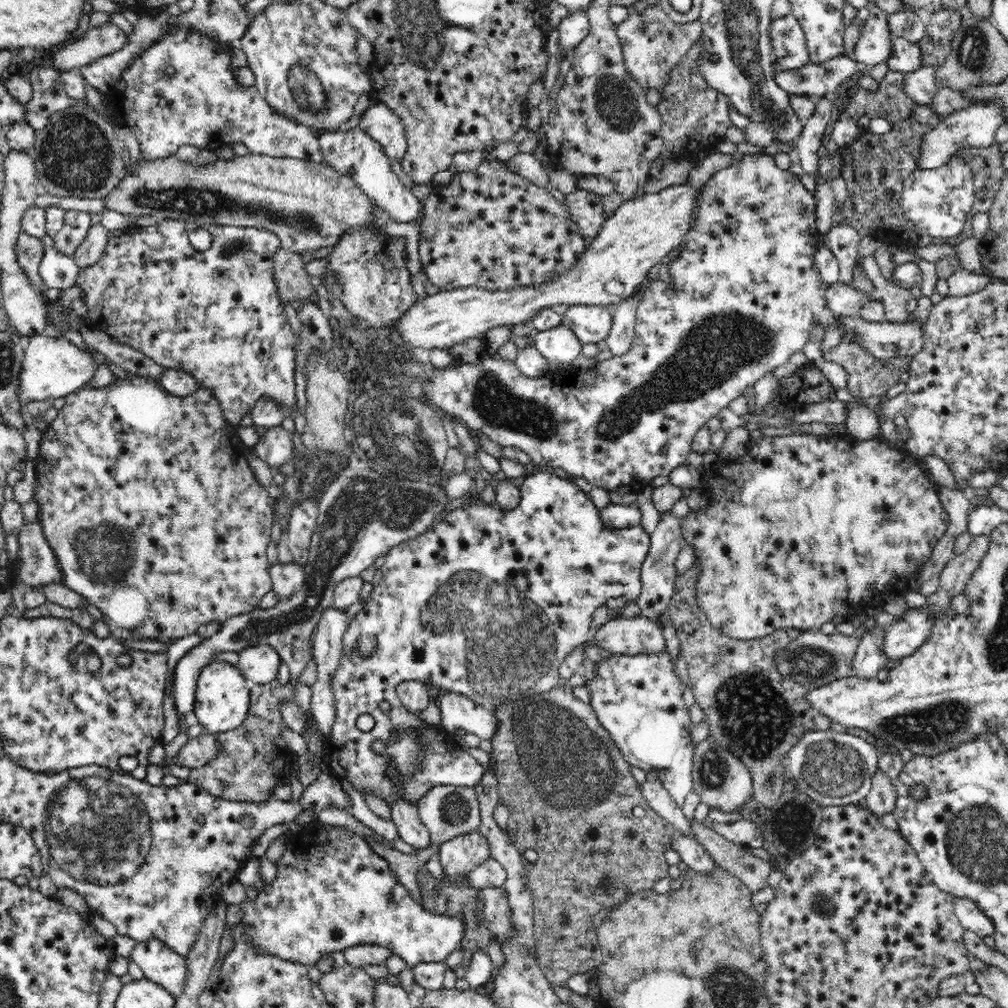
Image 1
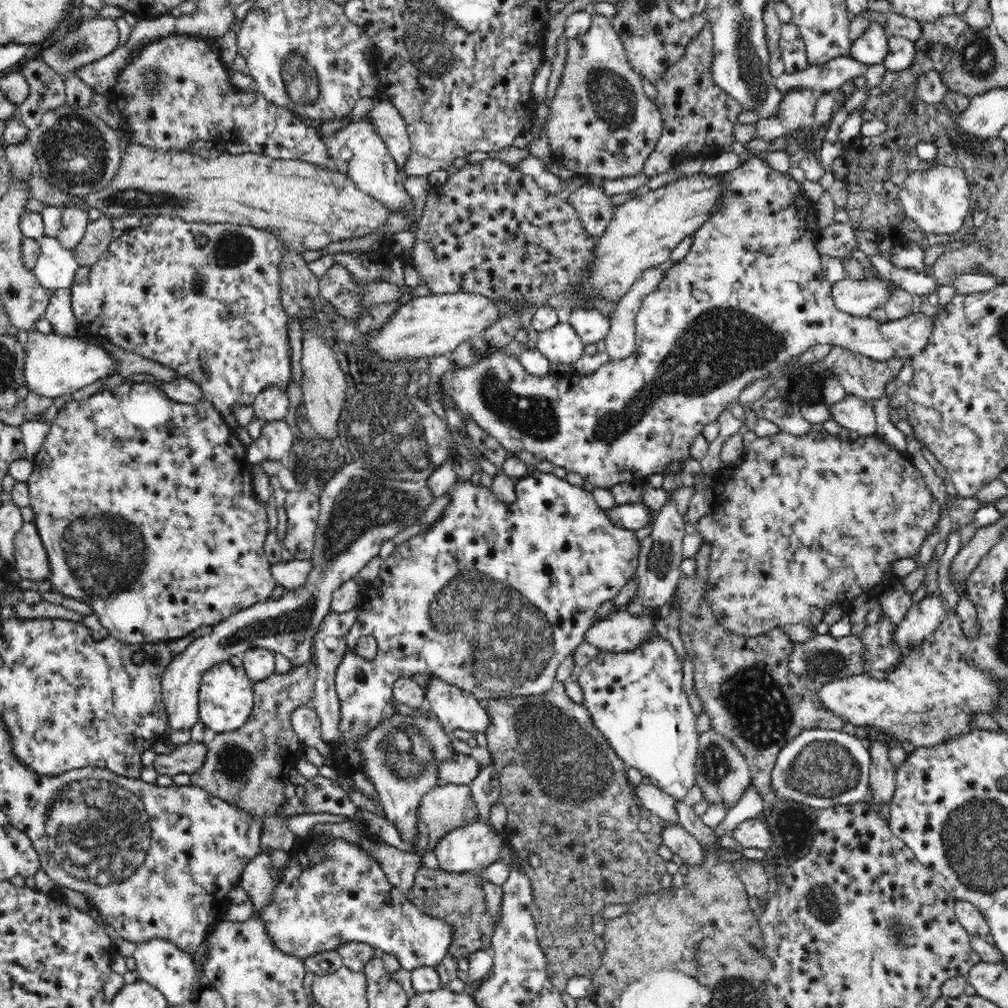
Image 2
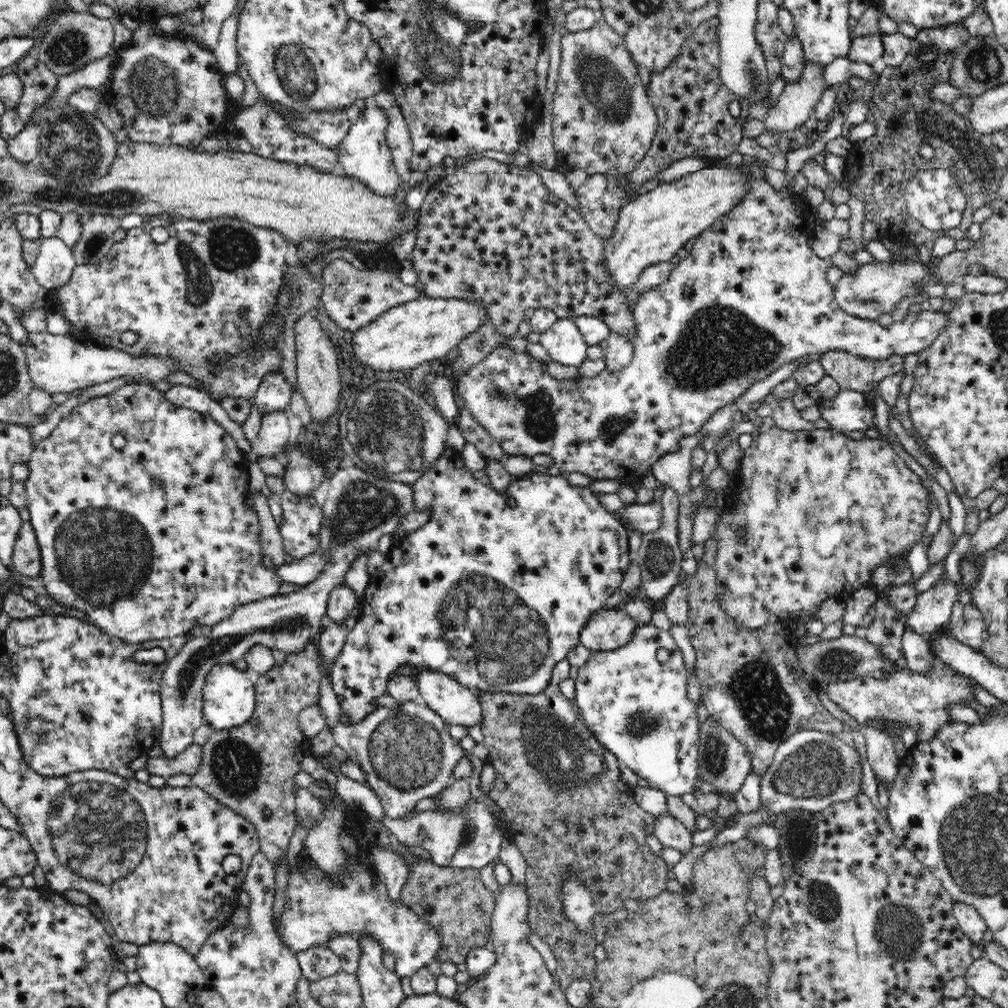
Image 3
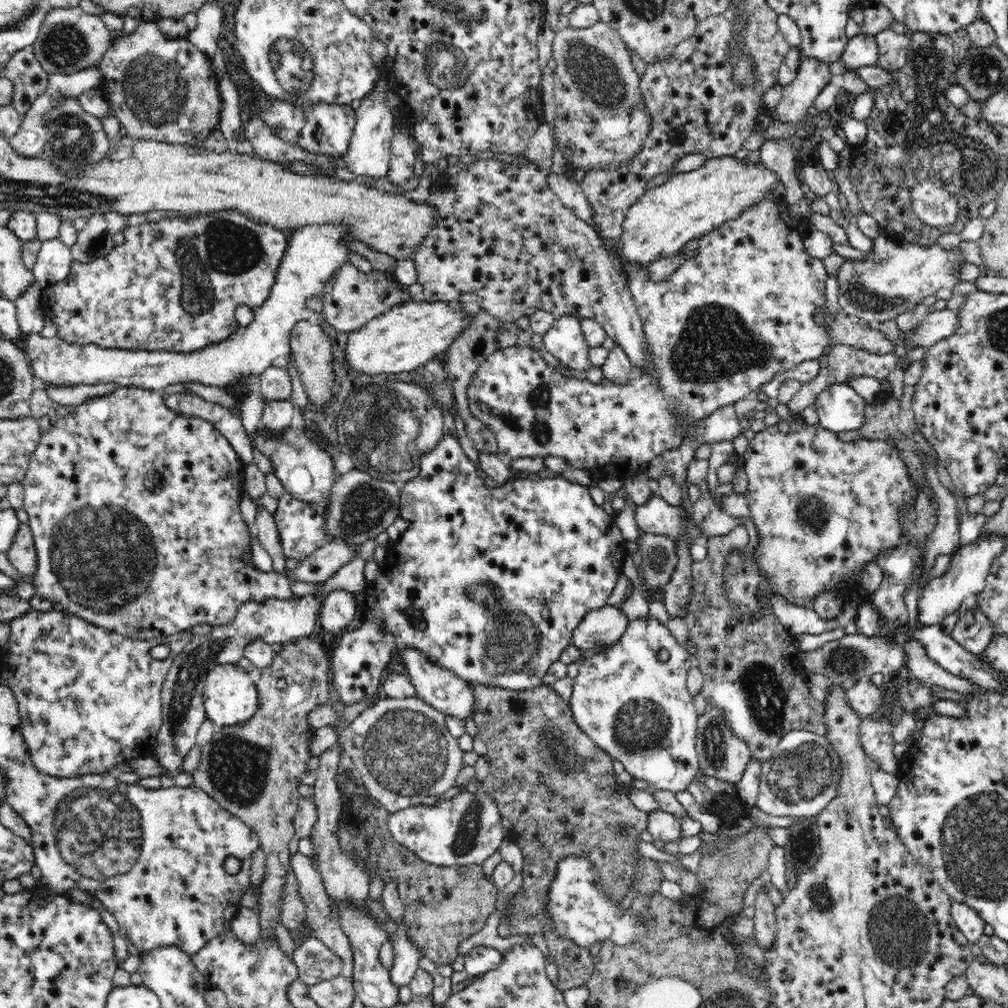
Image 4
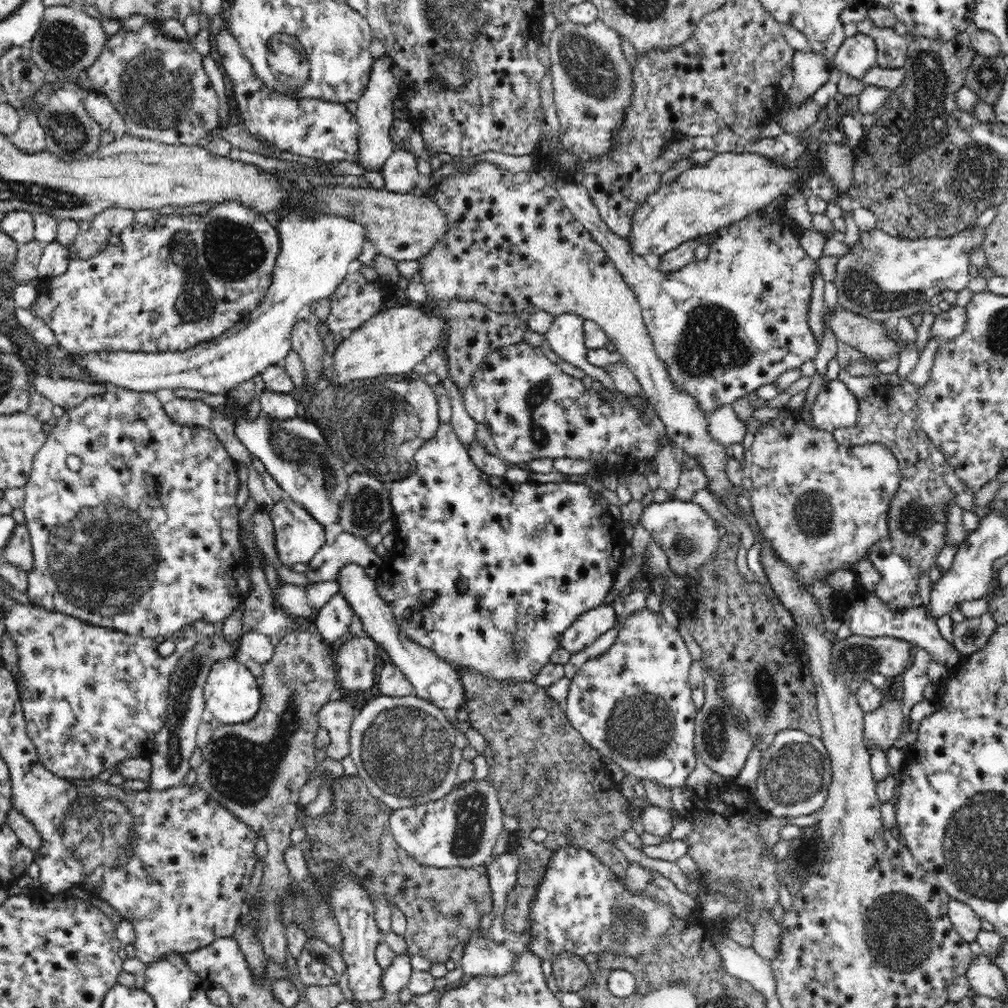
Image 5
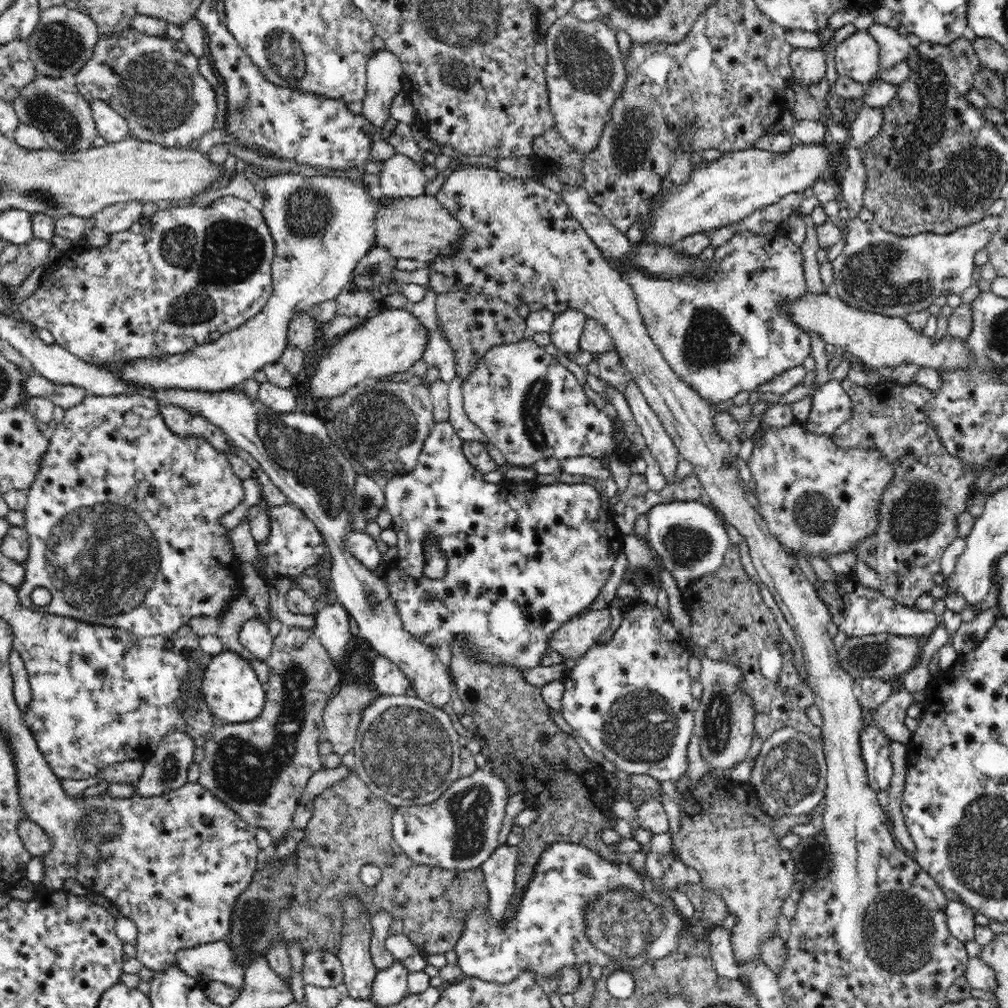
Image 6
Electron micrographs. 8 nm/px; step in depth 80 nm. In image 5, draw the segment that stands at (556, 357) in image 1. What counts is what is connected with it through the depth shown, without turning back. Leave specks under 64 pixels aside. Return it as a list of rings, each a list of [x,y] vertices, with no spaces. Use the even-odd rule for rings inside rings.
[[[564,313],[555,317],[548,332],[545,332],[548,345],[561,359],[584,370],[585,374],[601,382],[604,388],[616,390],[608,372],[605,372],[603,367],[590,364],[586,359],[588,349],[584,343],[584,321],[584,318],[574,313]]]

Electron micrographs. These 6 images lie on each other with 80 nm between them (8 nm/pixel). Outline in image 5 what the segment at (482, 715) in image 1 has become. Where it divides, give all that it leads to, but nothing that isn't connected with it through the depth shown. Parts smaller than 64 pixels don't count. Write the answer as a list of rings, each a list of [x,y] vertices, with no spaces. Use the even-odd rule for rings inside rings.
[[[346,563],[337,574],[339,582],[339,593],[344,596],[345,601],[352,607],[355,614],[358,614],[363,624],[363,632],[370,634],[378,646],[383,646],[384,652],[397,666],[405,677],[412,683],[417,698],[430,702],[440,709],[458,710],[466,708],[464,699],[463,682],[460,680],[458,670],[448,664],[448,661],[436,656],[432,650],[416,644],[400,631],[396,617],[392,616],[392,609],[388,608],[384,599],[378,593],[378,586],[375,579],[366,576],[364,567],[354,563]]]

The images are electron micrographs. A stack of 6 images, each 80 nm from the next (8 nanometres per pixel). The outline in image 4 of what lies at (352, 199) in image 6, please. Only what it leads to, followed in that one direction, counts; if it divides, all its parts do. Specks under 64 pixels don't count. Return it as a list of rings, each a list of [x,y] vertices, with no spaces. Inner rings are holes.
[[[311,226],[310,228],[299,229],[297,232],[288,234],[287,256],[279,264],[279,280],[272,286],[270,297],[264,305],[259,306],[254,312],[254,319],[247,326],[238,326],[238,332],[226,339],[226,343],[204,349],[198,353],[180,354],[167,351],[132,352],[120,349],[104,349],[96,345],[80,346],[72,344],[59,336],[53,338],[42,337],[40,334],[25,334],[22,337],[21,347],[25,352],[33,376],[40,378],[46,385],[73,385],[73,384],[106,384],[113,382],[118,387],[133,386],[134,388],[145,388],[163,392],[170,384],[186,384],[186,382],[197,382],[204,386],[214,388],[232,387],[233,382],[244,376],[255,376],[258,378],[264,370],[273,364],[282,361],[291,355],[291,329],[298,320],[308,318],[307,303],[311,297],[323,296],[325,289],[331,281],[339,274],[340,266],[348,262],[348,254],[352,253],[349,243],[355,238],[350,238],[348,232],[338,227]]]

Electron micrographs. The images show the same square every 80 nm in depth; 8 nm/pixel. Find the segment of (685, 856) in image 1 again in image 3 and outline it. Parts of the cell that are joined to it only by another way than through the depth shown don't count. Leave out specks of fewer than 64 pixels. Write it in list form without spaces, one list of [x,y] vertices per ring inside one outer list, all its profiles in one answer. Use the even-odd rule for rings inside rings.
[[[672,815],[655,817],[654,836],[664,847],[675,848],[686,854],[693,846],[692,833]]]

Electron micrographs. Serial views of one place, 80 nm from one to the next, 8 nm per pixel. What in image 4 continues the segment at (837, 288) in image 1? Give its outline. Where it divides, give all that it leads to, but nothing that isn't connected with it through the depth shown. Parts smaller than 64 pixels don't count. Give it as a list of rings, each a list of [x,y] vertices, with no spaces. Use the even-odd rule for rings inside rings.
[[[880,234],[874,238],[874,248],[872,248],[872,252],[866,253],[866,260],[846,259],[846,262],[841,265],[836,275],[839,285],[837,301],[844,313],[870,324],[896,319],[899,314],[918,306],[924,298],[936,295],[938,290],[953,289],[960,281],[959,276],[955,276],[956,264],[962,260],[963,256],[956,247],[952,250],[944,250],[936,243],[924,247],[900,240],[890,240],[887,236]]]

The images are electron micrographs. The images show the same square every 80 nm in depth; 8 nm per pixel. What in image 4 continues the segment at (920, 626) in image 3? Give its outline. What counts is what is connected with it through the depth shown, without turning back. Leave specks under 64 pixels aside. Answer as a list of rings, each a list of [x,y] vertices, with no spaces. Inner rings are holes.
[[[984,535],[979,536],[973,543],[962,545],[951,558],[947,571],[941,577],[928,580],[927,585],[921,590],[918,597],[918,614],[914,621],[920,625],[940,626],[942,620],[959,610],[962,604],[972,602],[976,594],[980,594],[985,586],[989,564],[1006,542],[1006,537]]]

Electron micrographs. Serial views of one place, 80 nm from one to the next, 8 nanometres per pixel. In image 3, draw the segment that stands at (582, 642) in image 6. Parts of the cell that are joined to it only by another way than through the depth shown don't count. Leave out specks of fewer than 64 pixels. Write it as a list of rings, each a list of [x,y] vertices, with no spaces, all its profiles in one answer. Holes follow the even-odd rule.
[[[604,607],[591,614],[590,620],[580,631],[579,642],[591,651],[616,650],[631,641],[636,628],[638,628],[640,624],[640,622],[636,622],[636,620],[630,618],[624,610],[621,611],[614,608],[606,609],[606,607]]]

